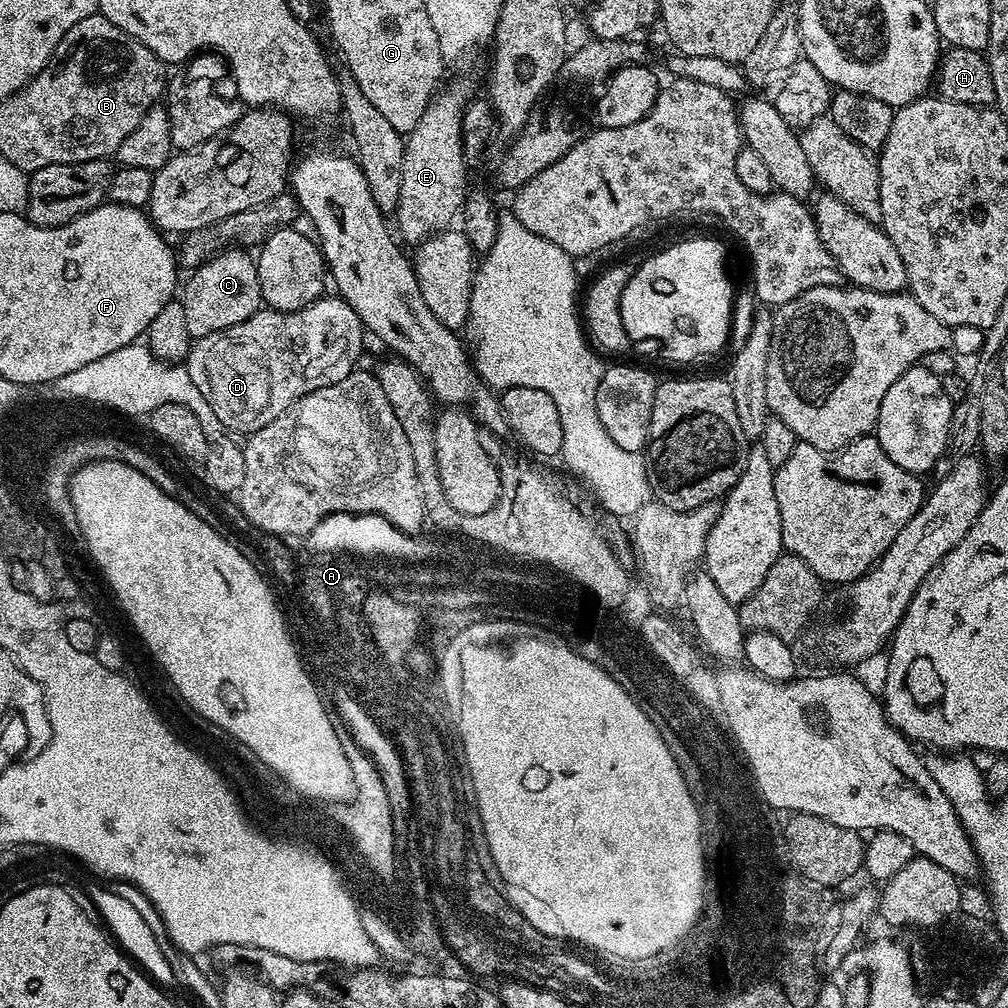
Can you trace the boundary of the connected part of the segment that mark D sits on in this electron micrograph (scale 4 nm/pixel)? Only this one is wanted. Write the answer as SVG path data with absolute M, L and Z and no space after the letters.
M323 296L300 311L261 308L238 326L197 337L188 352L186 367L194 386L213 407L225 429L251 434L278 418L298 398L348 376L357 367L364 336L363 324L348 303L339 296Z

